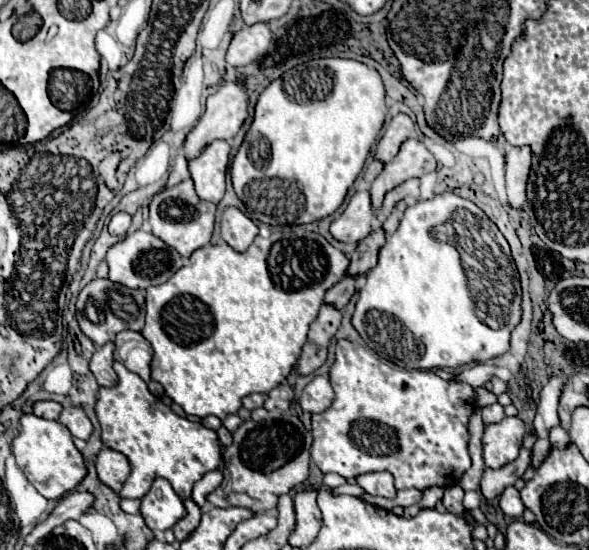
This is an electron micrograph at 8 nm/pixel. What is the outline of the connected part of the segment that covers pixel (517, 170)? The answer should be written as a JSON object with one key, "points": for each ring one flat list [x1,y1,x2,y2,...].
{"points":[[513,147,507,155,507,197,509,205,515,209,523,209,527,203,525,185,531,169,531,149]]}

